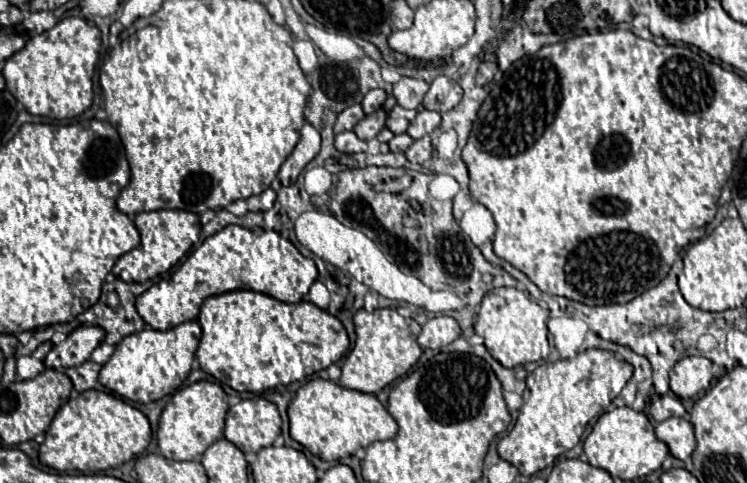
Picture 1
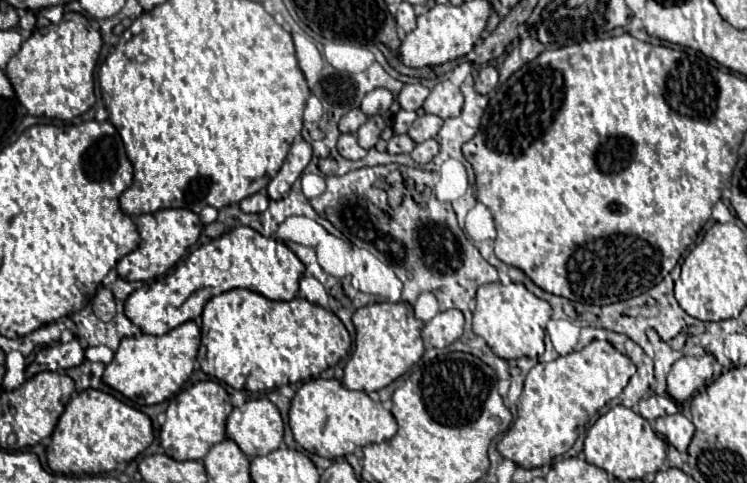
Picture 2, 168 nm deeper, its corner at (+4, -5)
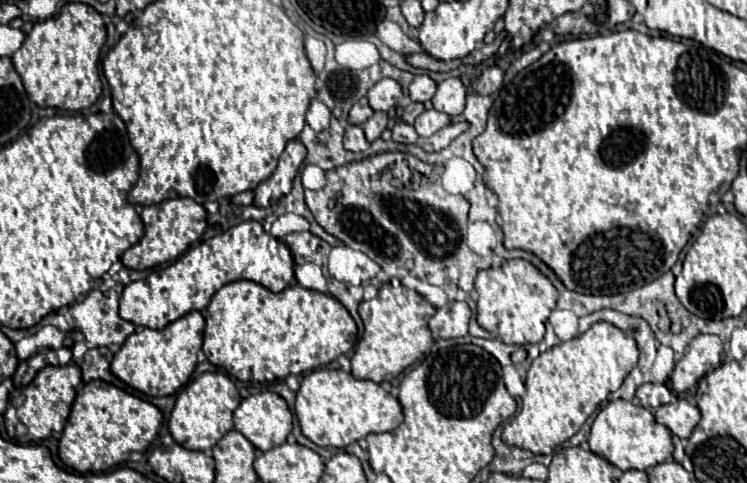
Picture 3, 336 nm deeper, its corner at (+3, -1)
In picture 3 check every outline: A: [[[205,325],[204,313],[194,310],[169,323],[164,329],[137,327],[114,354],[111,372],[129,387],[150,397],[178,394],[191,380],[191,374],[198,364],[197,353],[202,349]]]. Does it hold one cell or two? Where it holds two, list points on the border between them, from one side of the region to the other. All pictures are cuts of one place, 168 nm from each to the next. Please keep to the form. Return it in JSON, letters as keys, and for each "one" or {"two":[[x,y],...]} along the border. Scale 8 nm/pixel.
{"A":"one"}

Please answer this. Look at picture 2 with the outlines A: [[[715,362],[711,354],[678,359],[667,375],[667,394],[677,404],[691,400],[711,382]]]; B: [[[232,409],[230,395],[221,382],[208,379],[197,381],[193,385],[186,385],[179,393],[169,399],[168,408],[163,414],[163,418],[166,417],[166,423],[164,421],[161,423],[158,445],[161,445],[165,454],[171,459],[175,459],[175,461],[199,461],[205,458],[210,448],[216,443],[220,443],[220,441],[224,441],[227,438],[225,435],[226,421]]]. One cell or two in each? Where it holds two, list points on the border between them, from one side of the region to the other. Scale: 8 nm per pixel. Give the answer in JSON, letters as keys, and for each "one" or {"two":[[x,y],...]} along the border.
{"A":"one","B":"one"}

